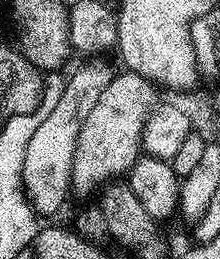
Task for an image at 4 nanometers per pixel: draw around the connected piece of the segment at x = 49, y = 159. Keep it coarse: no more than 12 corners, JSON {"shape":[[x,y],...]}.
{"shape":[[82,69],[24,151],[22,188],[45,219],[71,196],[84,119],[115,70]]}

